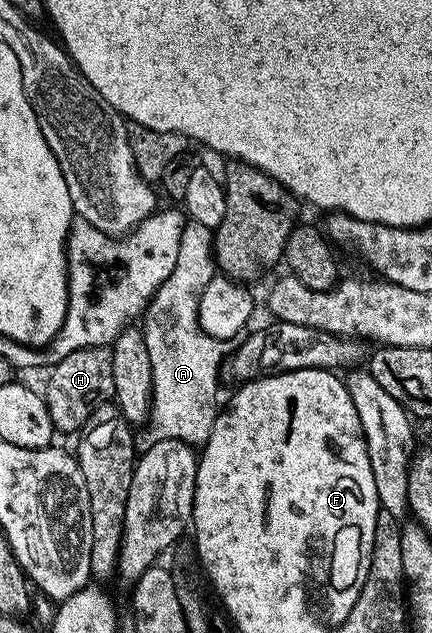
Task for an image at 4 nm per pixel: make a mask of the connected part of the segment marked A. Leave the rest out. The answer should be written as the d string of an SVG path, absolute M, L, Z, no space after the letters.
M186 220L183 227L183 239L179 239L179 259L175 259L175 271L163 279L159 291L155 291L149 306L143 314L143 332L147 339L147 351L151 351L151 373L153 375L153 406L149 412L147 430L150 442L163 439L179 439L194 447L204 446L211 435L211 427L219 412L217 405L217 376L223 373L223 362L227 357L224 340L209 337L200 327L197 312L200 297L215 274L213 260L214 230L203 227L203 223Z

